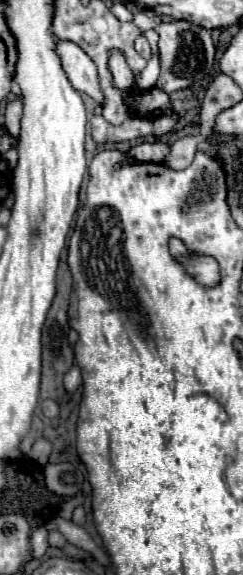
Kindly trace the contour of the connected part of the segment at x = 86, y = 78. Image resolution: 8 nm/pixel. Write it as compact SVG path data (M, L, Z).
M53 37L53 39L55 39L55 53L73 89L87 93L89 97L93 97L95 103L101 103L103 93L99 89L99 77L95 71L95 63L87 57L87 53L79 45L71 41L63 41L59 37Z

